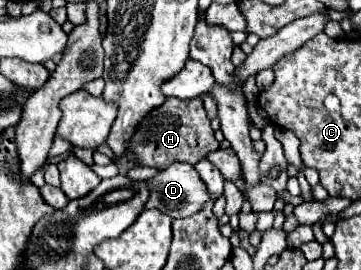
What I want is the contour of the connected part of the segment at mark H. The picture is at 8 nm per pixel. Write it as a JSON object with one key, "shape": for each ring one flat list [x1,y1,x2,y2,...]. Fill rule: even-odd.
{"shape":[[169,97,161,107,153,109,147,119,137,127,137,133,129,145,129,151,137,155,141,165,165,169,175,161,195,165,207,153,217,151,219,141,211,129,211,119,203,109,203,99,177,99]]}

